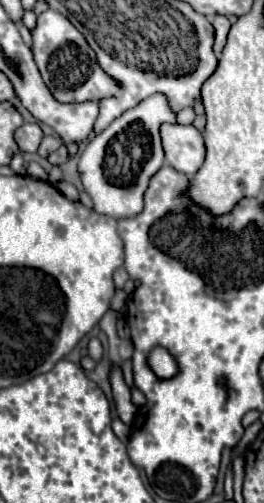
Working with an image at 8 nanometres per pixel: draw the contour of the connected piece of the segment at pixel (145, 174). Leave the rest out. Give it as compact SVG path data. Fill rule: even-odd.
M155 94L143 100L133 110L115 118L109 128L97 134L79 158L79 174L85 192L93 200L93 210L115 220L133 218L143 210L143 194L149 186L149 178L163 164L163 146L159 138L161 124L175 124L175 114L171 112L165 96ZM141 124L147 132L141 132Z

